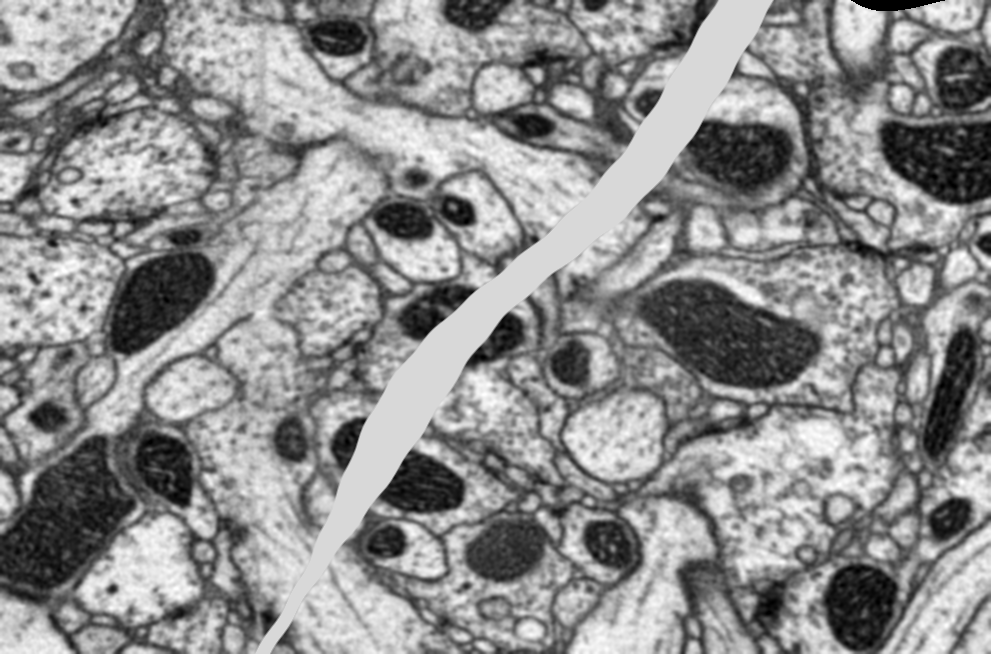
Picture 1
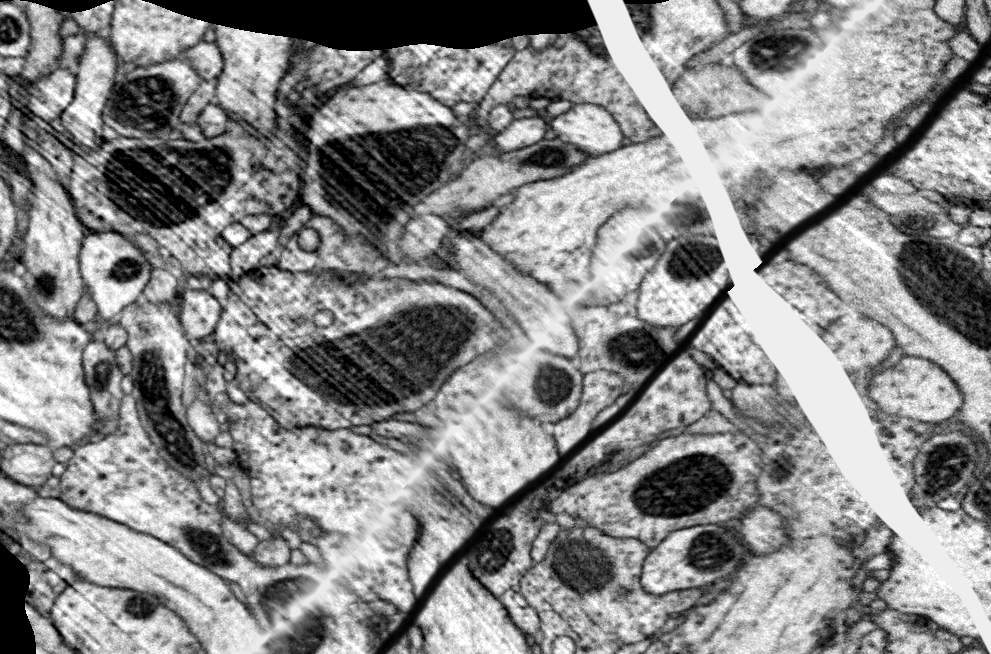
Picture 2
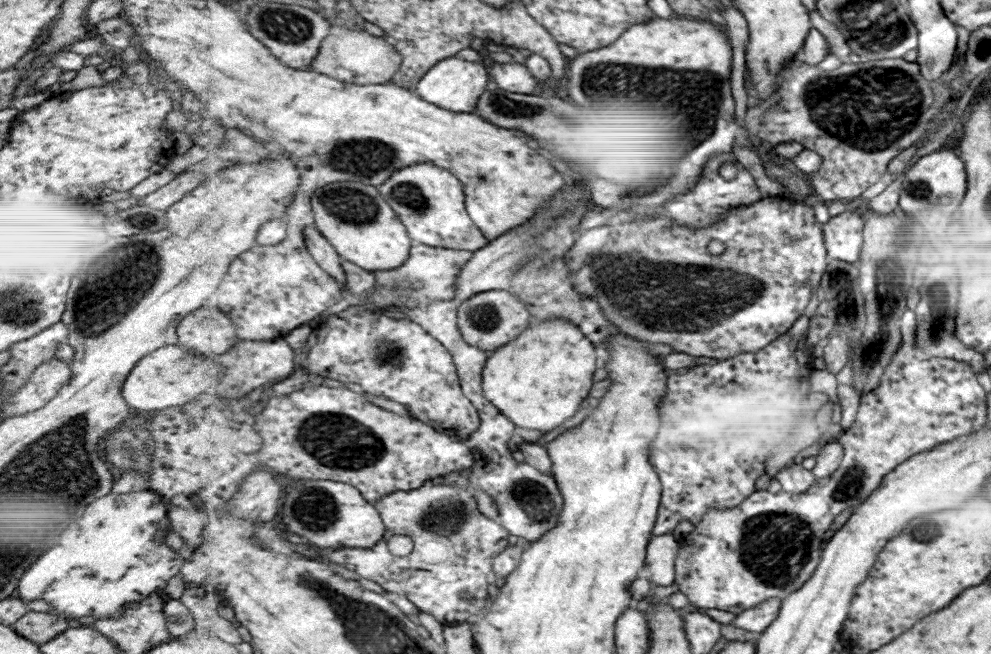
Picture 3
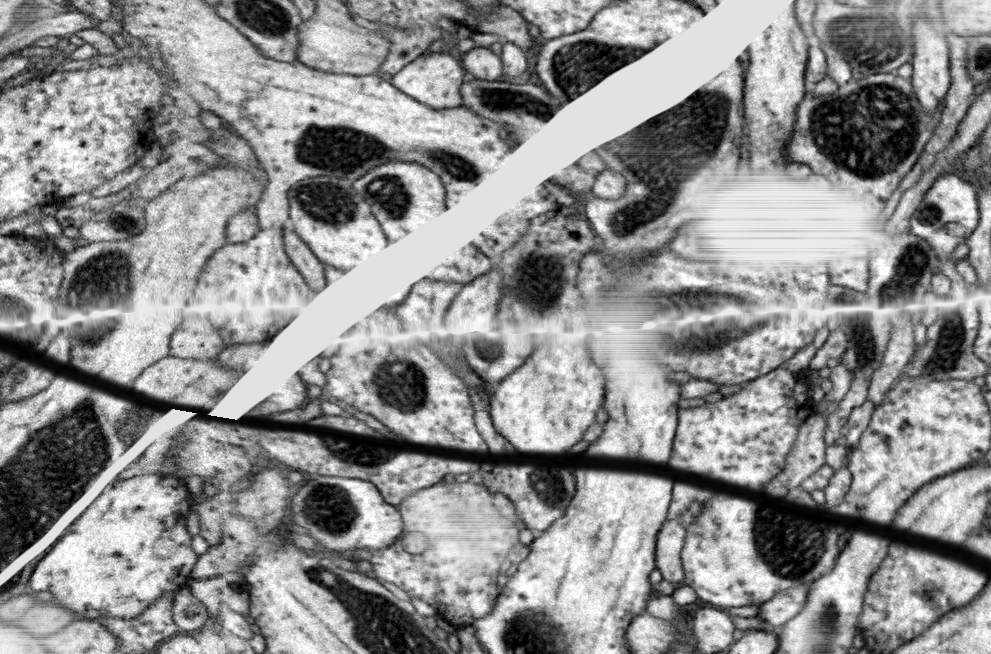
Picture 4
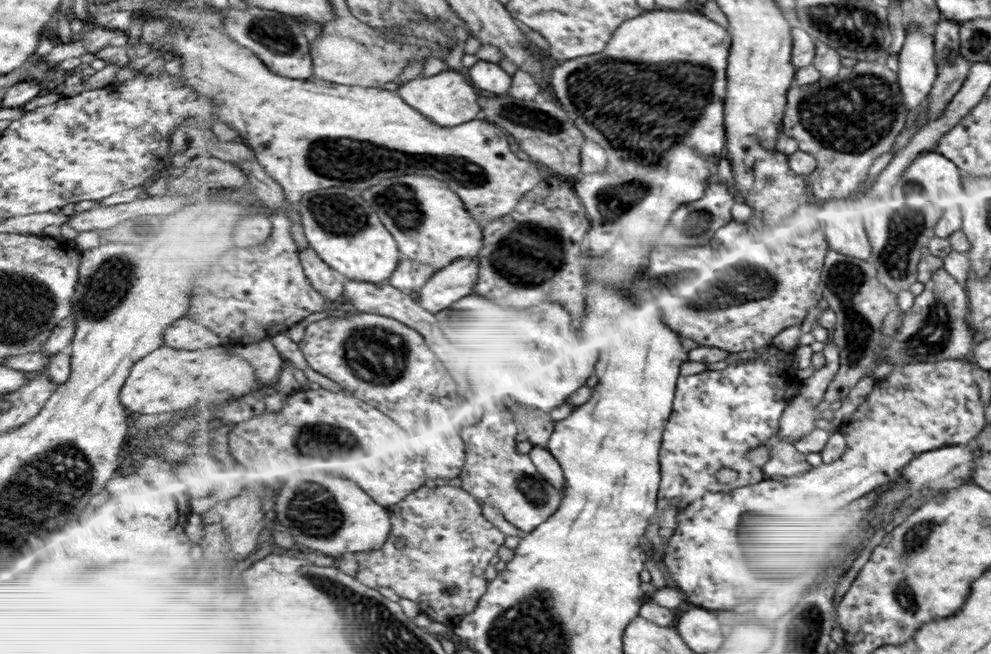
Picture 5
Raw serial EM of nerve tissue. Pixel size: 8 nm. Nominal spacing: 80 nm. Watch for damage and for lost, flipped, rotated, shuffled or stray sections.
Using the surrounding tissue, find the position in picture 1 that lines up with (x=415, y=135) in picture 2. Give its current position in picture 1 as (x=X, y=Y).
(x=707, y=125)

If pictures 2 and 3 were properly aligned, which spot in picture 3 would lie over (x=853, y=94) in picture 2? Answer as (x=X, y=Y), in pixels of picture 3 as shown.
(x=209, y=59)

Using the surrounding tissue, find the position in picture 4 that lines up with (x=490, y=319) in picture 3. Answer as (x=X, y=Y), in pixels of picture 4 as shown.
(x=502, y=348)

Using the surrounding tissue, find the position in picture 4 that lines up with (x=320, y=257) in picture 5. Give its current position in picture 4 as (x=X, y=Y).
(x=305, y=251)

